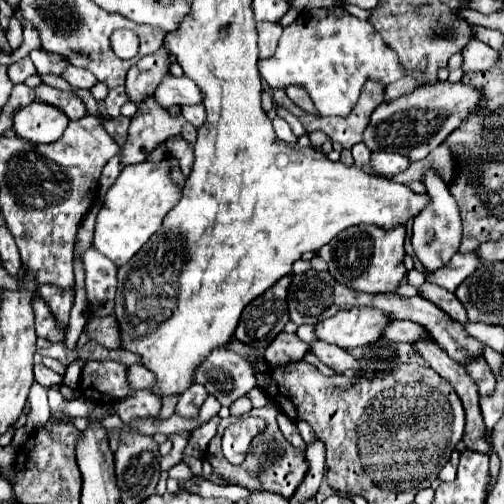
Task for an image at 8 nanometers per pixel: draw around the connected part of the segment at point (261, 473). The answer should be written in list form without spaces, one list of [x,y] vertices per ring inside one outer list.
[[[270,401],[268,405],[264,405],[262,409],[252,409],[250,415],[256,415],[256,417],[262,417],[262,419],[268,419],[268,427],[266,431],[260,435],[260,447],[266,447],[266,445],[272,445],[274,441],[284,449],[284,453],[264,453],[264,449],[260,453],[252,453],[252,457],[248,457],[244,463],[240,465],[232,465],[224,459],[222,455],[222,449],[220,449],[220,437],[222,437],[222,431],[228,427],[228,423],[234,421],[234,417],[228,417],[228,419],[222,419],[220,425],[218,425],[218,433],[214,435],[214,439],[210,441],[206,453],[208,453],[208,461],[214,469],[214,473],[218,477],[224,477],[224,481],[228,485],[240,485],[240,487],[246,487],[248,491],[272,491],[272,493],[286,493],[286,497],[292,497],[292,493],[296,491],[296,487],[300,485],[300,481],[304,479],[304,473],[308,469],[306,465],[306,459],[304,459],[304,453],[296,451],[282,435],[278,423],[276,423],[276,415],[280,413],[280,409]]]

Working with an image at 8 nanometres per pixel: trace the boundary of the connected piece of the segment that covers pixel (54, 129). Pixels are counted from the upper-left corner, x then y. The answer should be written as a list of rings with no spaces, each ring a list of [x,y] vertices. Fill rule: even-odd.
[[[34,101],[14,115],[14,131],[20,139],[30,143],[54,143],[60,139],[70,119],[48,103]]]

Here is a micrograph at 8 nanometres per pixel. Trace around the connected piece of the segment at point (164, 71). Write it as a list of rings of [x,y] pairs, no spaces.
[[[160,47],[156,53],[140,59],[126,77],[126,95],[130,97],[130,101],[140,103],[146,97],[150,97],[156,89],[156,83],[160,83],[160,79],[164,75],[168,75],[168,49]]]

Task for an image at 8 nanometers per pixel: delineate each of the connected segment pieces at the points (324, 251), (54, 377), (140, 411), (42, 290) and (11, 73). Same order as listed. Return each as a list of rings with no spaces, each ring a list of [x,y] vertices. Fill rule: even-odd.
[[[372,225],[344,229],[318,251],[318,257],[326,261],[328,273],[340,285],[346,285],[362,293],[396,291],[400,281],[406,275],[406,267],[402,261],[404,259],[404,235],[406,235],[404,227],[396,227],[392,231],[384,231]]]
[[[36,365],[36,381],[42,387],[52,387],[52,385],[60,385],[62,377],[58,373],[52,373],[48,367],[44,365]]]
[[[142,389],[136,391],[136,395],[132,399],[124,399],[120,403],[116,403],[118,409],[118,417],[128,423],[132,417],[150,417],[150,415],[158,415],[162,407],[162,399],[160,395],[152,393],[150,389]]]
[[[38,287],[38,297],[50,307],[54,319],[66,329],[70,309],[74,305],[74,289],[72,291],[52,291],[52,287]]]
[[[24,57],[24,59],[8,65],[8,77],[10,77],[10,81],[12,81],[14,85],[24,83],[24,81],[26,81],[30,75],[34,75],[34,73],[36,73],[36,69],[34,69],[30,57]]]

